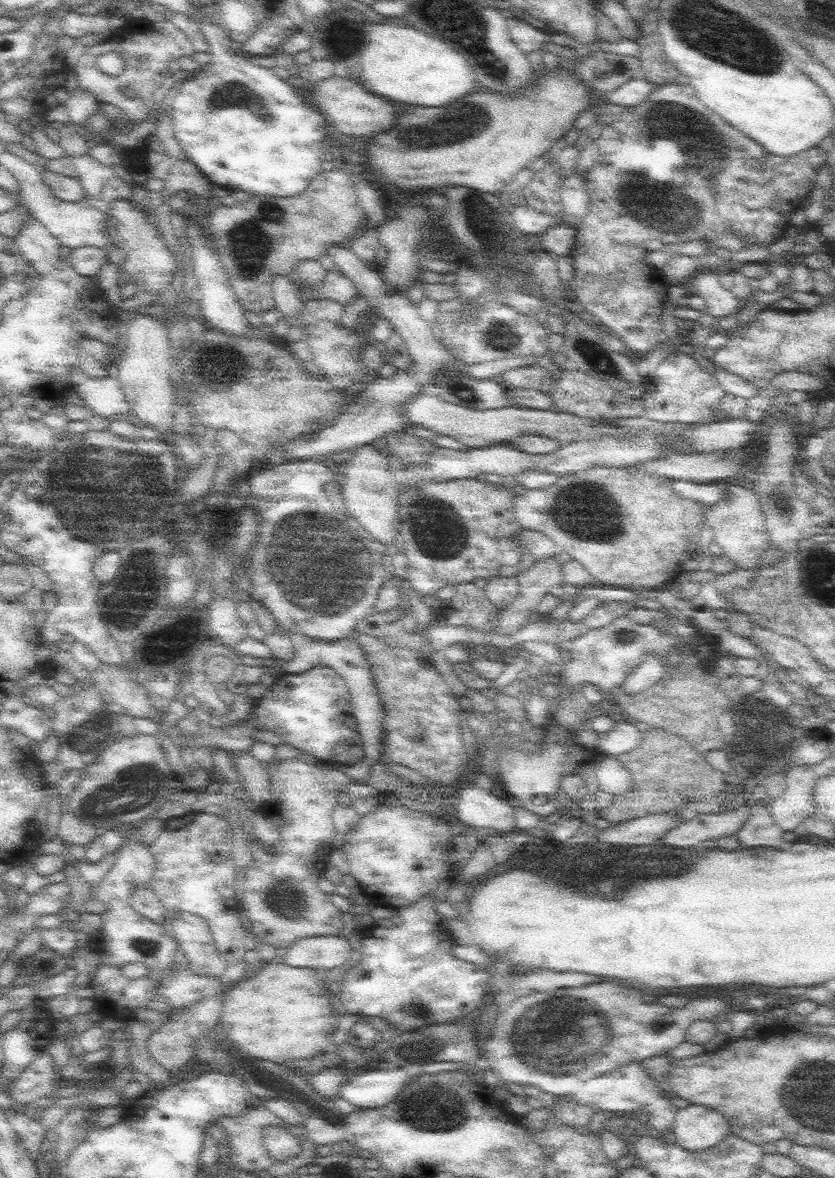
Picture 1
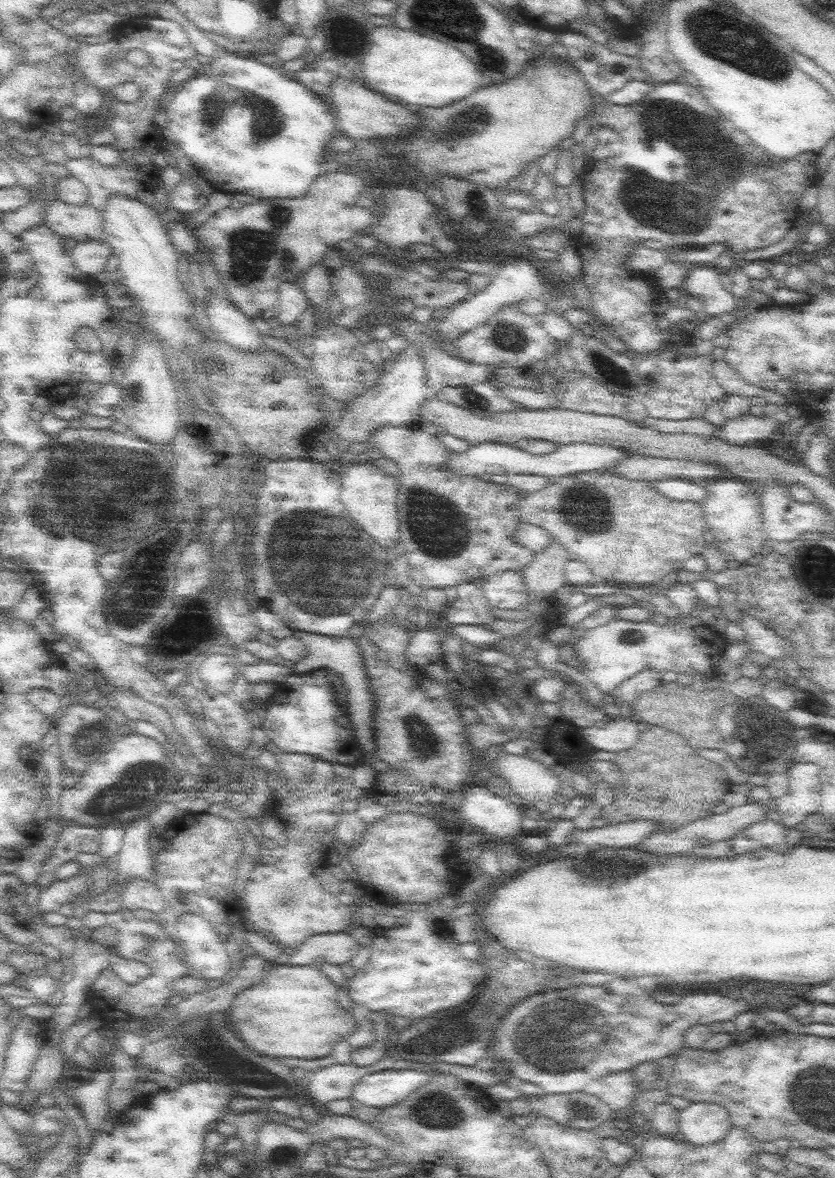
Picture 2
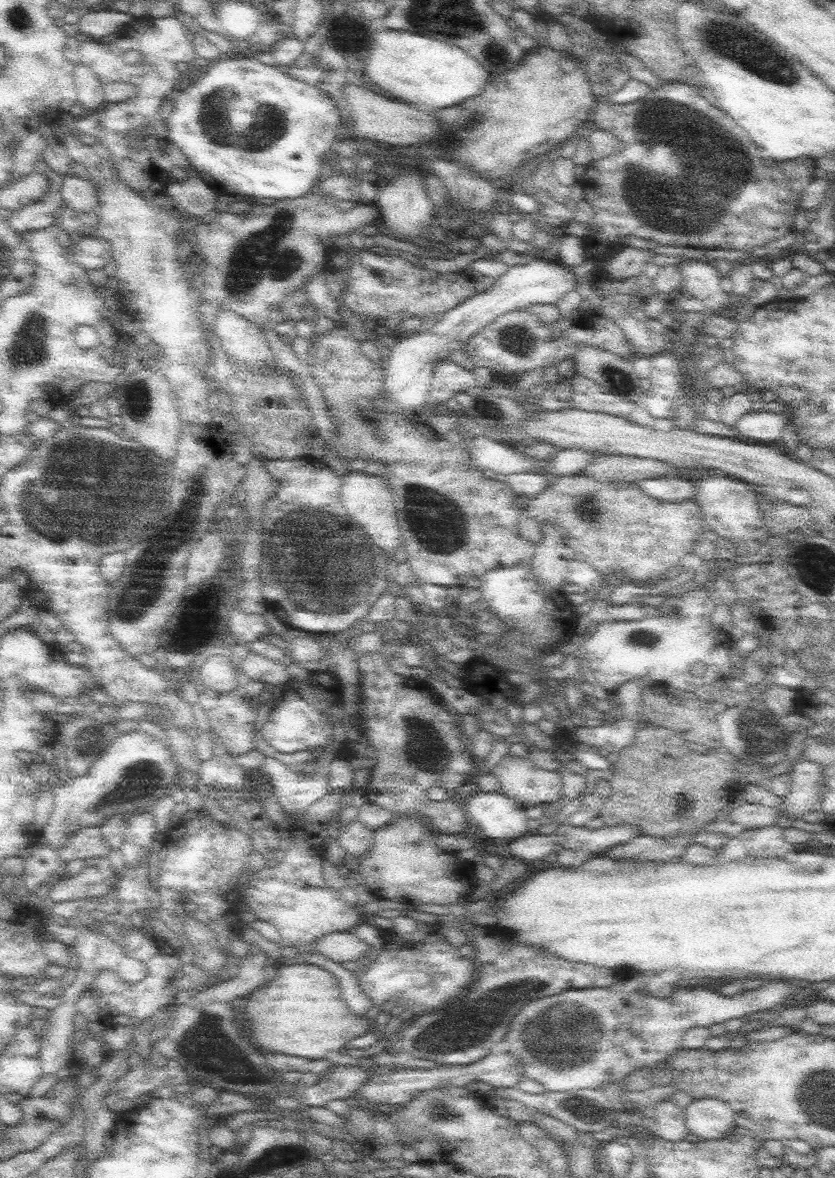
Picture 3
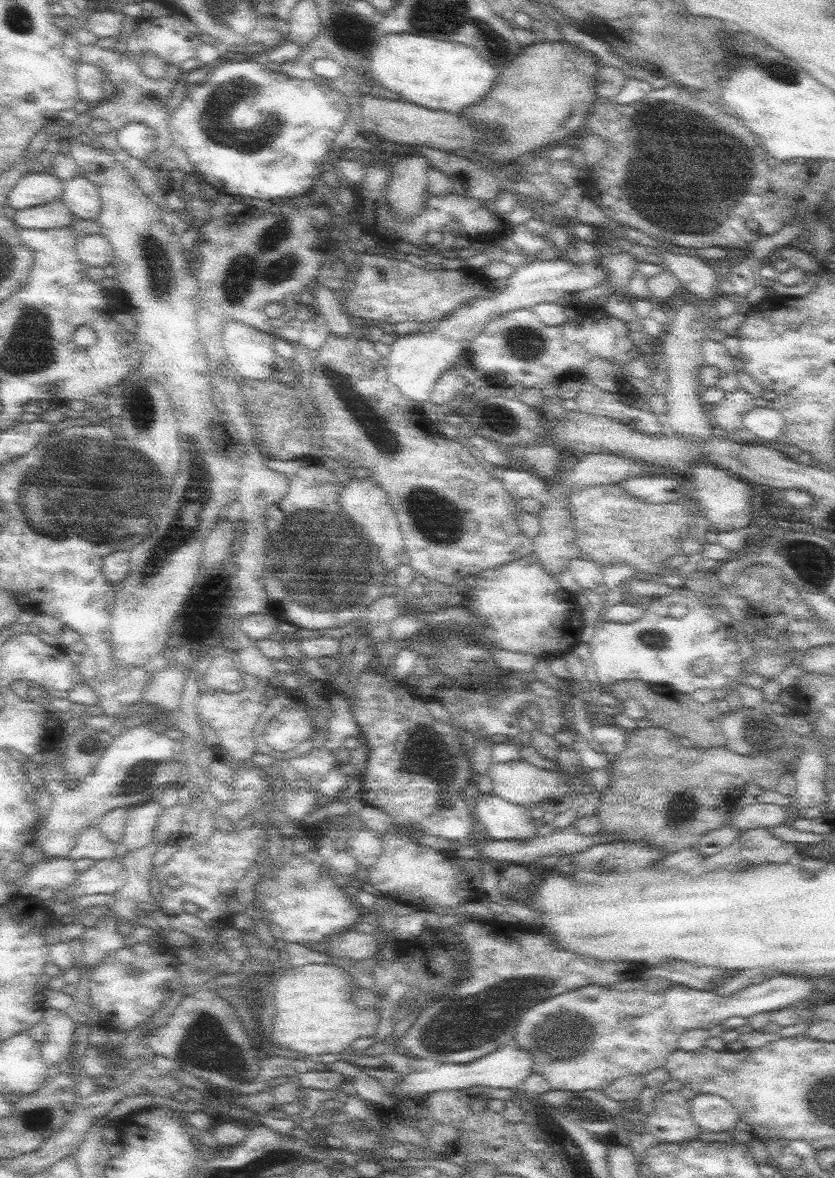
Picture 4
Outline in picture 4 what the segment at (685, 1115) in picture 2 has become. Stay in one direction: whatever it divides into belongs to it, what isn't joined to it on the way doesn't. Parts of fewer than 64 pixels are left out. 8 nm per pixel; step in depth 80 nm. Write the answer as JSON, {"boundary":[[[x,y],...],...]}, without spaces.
{"boundary":[[[699,1094],[691,1100],[691,1111],[702,1132],[733,1131],[740,1113],[735,1104],[720,1095]]]}

